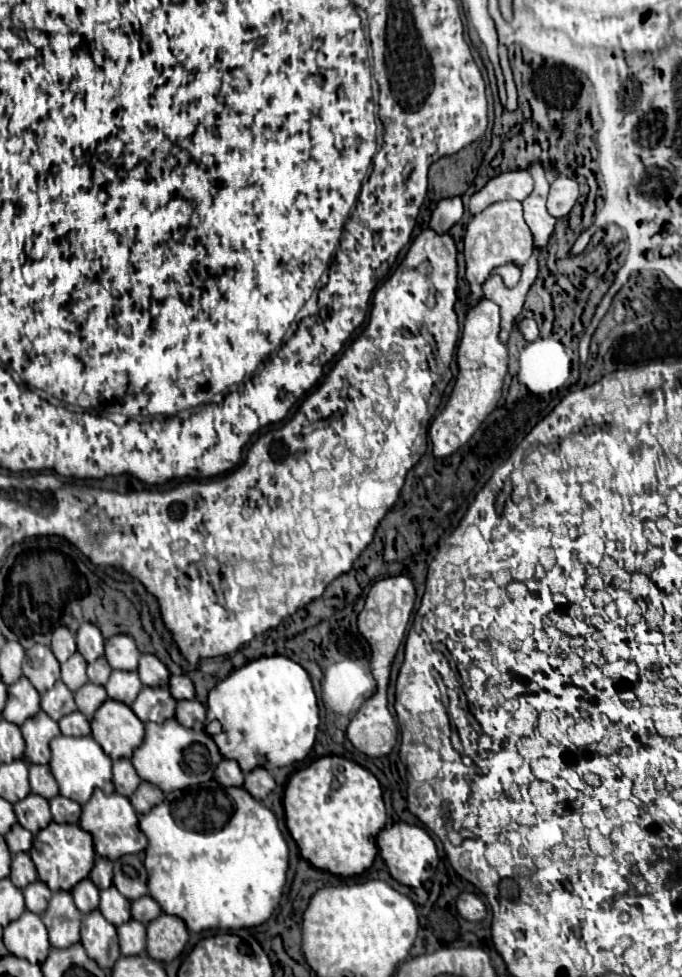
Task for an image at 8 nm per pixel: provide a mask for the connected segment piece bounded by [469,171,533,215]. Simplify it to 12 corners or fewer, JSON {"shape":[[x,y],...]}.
{"shape":[[529,171],[501,173],[469,201],[471,215],[533,191]]}

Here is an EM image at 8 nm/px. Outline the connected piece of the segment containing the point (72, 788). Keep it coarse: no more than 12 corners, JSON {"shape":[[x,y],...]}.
{"shape":[[93,737],[51,741],[59,793],[85,805],[113,791],[111,759]]}

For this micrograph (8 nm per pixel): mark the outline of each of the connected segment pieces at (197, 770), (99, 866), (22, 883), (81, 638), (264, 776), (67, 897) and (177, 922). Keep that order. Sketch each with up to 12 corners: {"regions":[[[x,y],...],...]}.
{"regions":[[[177,719],[145,723],[131,763],[171,793],[211,781],[223,755]],[[97,857],[89,879],[99,887],[111,887],[113,863]],[[29,853],[13,855],[9,879],[17,889],[37,881]],[[83,623],[77,651],[93,663],[103,655],[105,639],[99,627]],[[263,767],[245,775],[243,787],[265,799],[275,789],[275,779]],[[53,893],[41,917],[51,947],[79,943],[71,893]],[[161,913],[147,925],[147,953],[173,961],[189,941],[179,917]]]}

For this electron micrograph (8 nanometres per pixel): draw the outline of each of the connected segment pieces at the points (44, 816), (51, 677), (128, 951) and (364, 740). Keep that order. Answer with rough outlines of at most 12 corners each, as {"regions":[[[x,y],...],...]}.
{"regions":[[[29,793],[13,805],[17,821],[37,835],[51,823],[49,801]],[[45,645],[27,651],[23,675],[39,693],[59,679],[59,661]],[[129,919],[117,927],[121,955],[145,951],[145,925]],[[387,683],[351,717],[347,739],[367,757],[397,743]]]}

